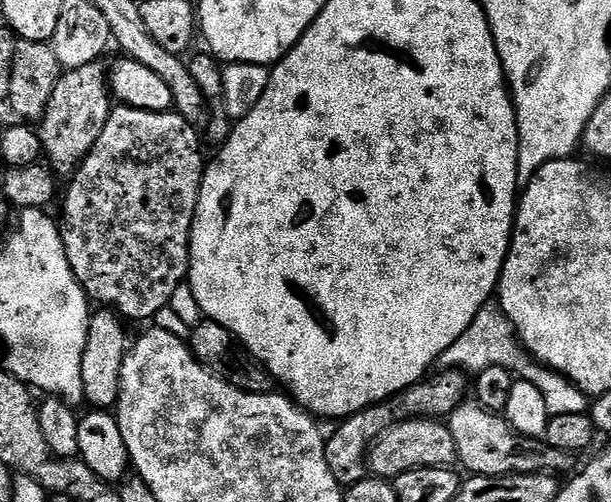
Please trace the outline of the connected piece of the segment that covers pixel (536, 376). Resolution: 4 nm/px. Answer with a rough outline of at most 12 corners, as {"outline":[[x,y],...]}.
{"outline":[[488,302],[439,356],[440,369],[508,368],[541,390],[551,417],[581,414],[586,392],[536,364]]}

